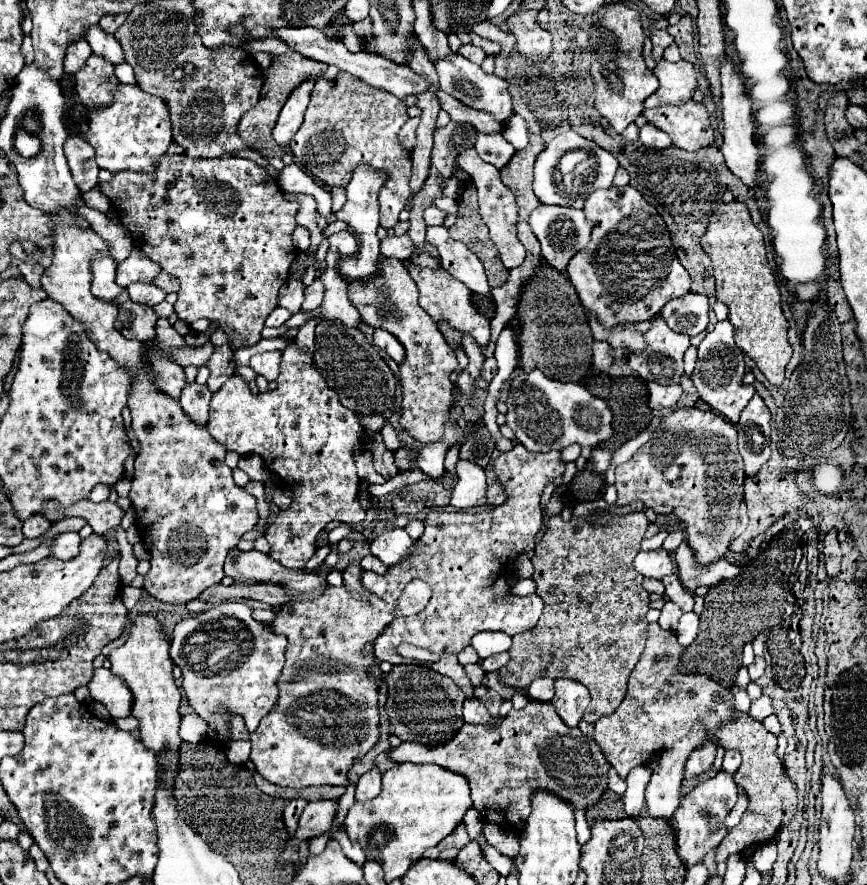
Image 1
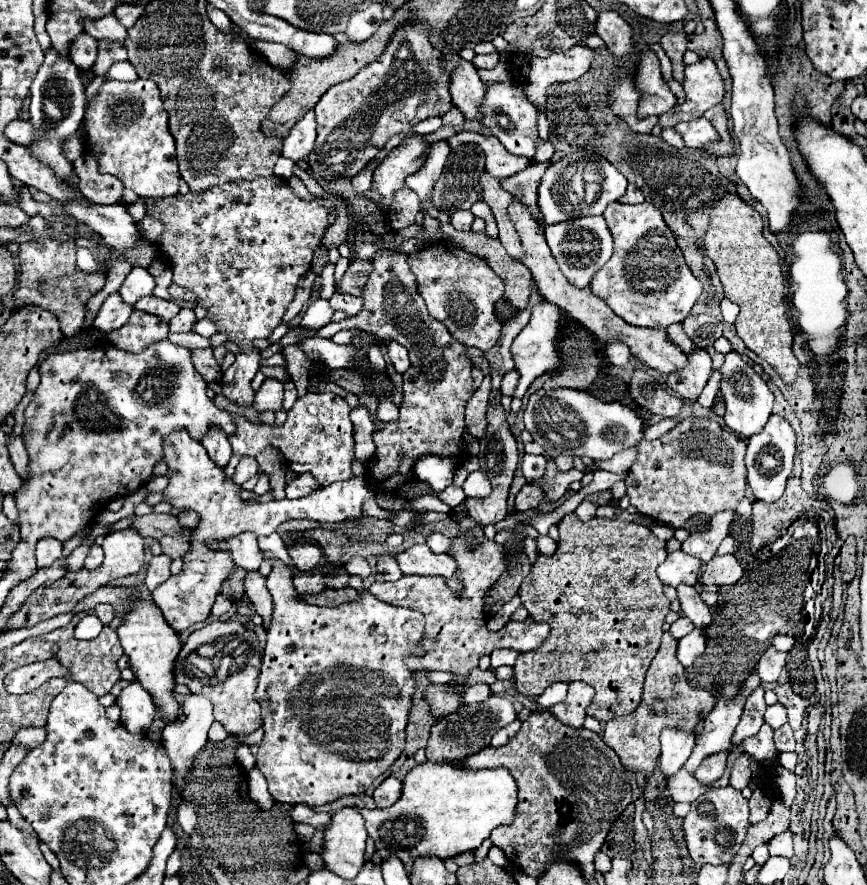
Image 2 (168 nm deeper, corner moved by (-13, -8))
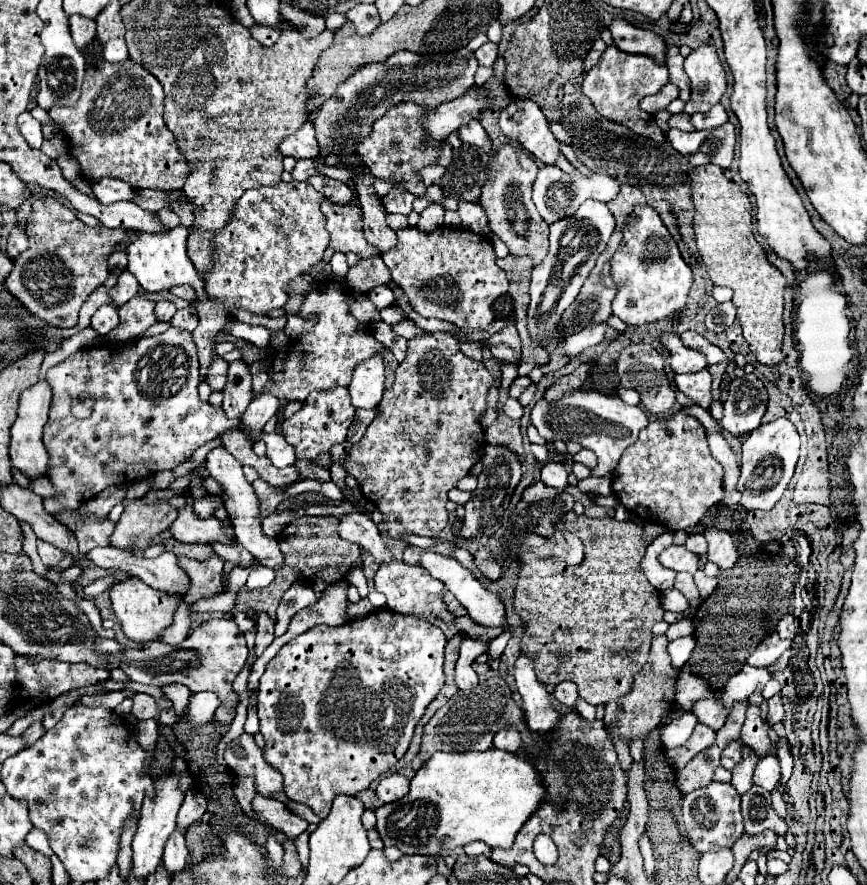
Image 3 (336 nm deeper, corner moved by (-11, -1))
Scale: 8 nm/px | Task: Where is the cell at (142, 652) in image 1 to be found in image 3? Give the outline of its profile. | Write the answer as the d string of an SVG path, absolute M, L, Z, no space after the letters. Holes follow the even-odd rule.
M128 577L126 581L112 585L110 599L112 599L112 609L120 621L126 637L134 643L158 641L158 633L172 623L172 617L178 607L176 595L172 597L170 593L156 591L156 589L148 587L144 581L140 581L138 577Z

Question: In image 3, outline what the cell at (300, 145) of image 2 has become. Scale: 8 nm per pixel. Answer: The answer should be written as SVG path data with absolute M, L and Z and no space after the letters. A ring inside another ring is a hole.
M308 121L306 125L302 125L302 129L298 129L298 133L286 137L280 141L278 151L286 157L294 157L294 159L314 159L318 155L318 141L314 137L314 127Z

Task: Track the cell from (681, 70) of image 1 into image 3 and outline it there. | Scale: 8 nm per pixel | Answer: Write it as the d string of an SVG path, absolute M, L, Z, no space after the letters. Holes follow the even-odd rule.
M708 43L694 49L684 59L684 71L688 73L692 85L692 97L686 103L686 113L694 115L710 111L728 87L726 71L716 55L716 49Z

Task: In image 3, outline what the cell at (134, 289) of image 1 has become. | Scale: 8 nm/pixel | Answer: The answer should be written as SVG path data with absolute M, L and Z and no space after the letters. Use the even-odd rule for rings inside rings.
M160 301L156 303L156 319L158 321L170 321L176 313L176 307L170 301Z

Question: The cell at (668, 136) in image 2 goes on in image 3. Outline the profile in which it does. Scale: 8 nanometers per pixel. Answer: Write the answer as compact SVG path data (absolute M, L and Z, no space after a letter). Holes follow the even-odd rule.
M686 113L672 115L670 121L668 121L668 125L670 125L670 127L676 127L676 129L680 129L680 131L694 131L694 127L692 127L692 123L690 123L690 115L686 115Z

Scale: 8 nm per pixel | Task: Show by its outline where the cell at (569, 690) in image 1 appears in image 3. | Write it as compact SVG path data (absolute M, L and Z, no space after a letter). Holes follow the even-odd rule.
M562 681L556 685L556 689L552 691L552 695L562 703L562 705L568 705L568 707L574 707L576 699L578 699L578 691L576 691L576 685L570 683L570 681Z

